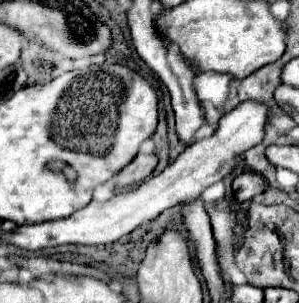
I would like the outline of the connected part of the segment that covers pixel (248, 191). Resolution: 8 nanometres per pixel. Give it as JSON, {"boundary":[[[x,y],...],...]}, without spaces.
{"boundary":[[[243,172],[239,174],[235,180],[233,180],[233,190],[235,190],[235,198],[239,202],[245,202],[245,200],[251,200],[253,196],[265,192],[267,188],[267,182],[261,174],[257,172]]]}

